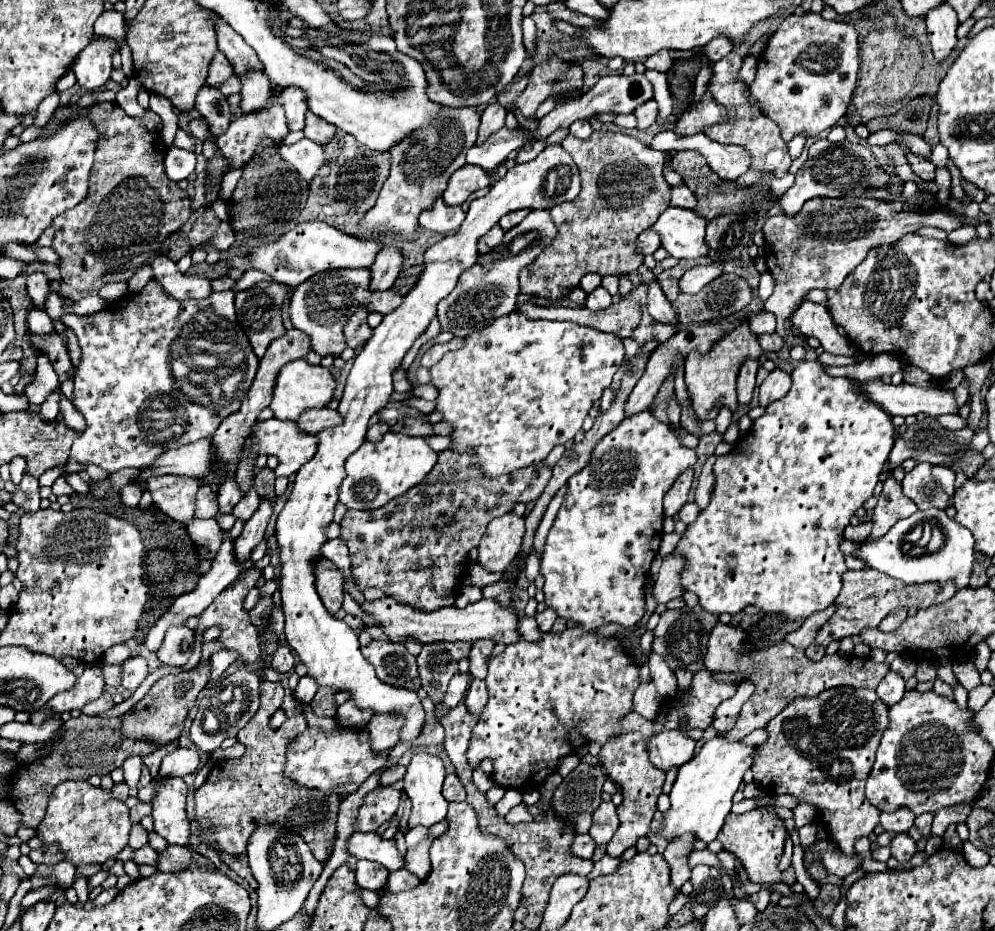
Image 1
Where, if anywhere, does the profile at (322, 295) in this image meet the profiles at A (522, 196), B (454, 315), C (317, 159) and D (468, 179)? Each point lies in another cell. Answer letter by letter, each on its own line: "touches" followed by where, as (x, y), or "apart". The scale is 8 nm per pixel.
A: touches (395, 307)
B: apart
C: apart
D: apart

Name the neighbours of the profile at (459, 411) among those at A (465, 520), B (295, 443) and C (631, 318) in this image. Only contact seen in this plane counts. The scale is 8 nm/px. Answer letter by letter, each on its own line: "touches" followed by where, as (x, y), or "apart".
A: touches (496, 476)
B: apart
C: touches (569, 320)

